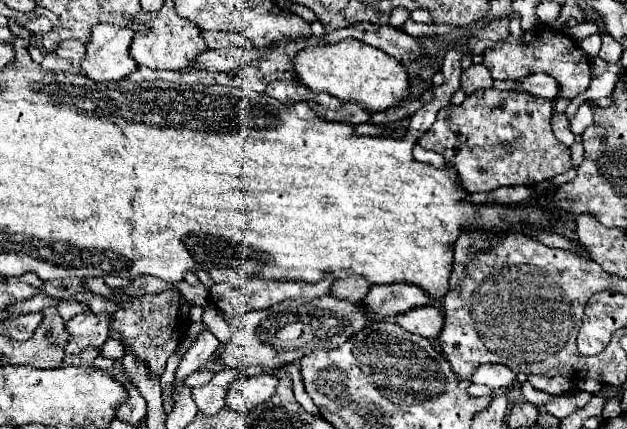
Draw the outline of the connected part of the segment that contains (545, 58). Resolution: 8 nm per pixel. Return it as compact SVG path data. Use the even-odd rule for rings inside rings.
M541 22L529 32L525 32L519 40L509 36L507 42L499 42L493 50L487 50L483 58L485 58L483 66L491 72L495 80L521 80L527 74L535 74L535 72L551 74L559 82L559 96L567 100L577 98L589 86L591 64L585 52L573 40L569 40L563 32L557 32Z

